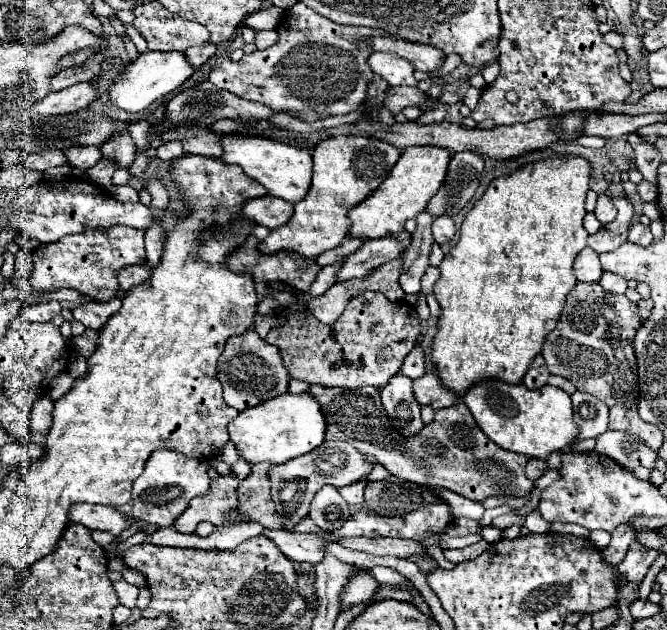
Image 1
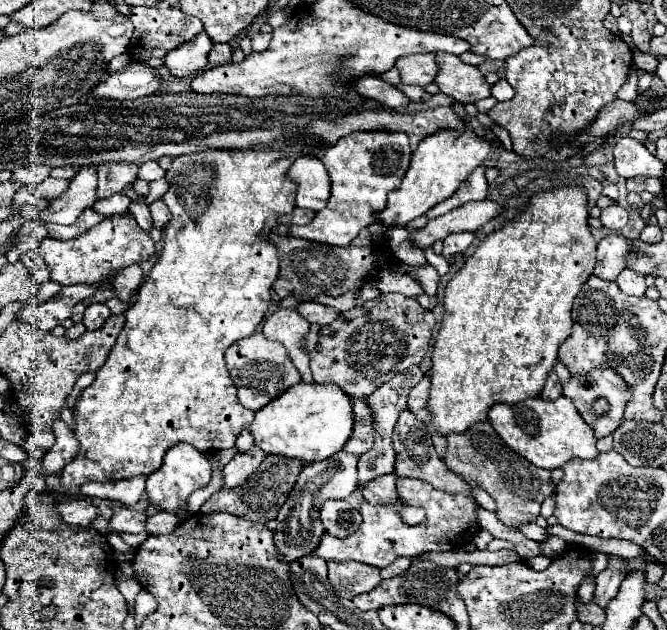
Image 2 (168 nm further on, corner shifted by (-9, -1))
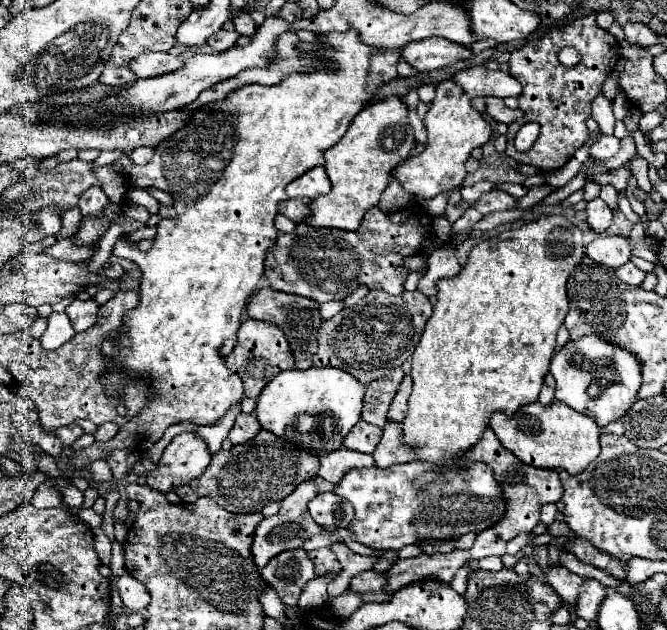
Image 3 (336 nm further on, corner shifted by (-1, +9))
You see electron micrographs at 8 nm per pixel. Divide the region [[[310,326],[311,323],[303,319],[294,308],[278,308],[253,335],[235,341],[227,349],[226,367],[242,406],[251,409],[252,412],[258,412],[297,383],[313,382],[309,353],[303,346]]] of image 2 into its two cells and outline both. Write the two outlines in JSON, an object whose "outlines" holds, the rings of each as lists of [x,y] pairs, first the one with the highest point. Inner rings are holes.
{"outlines":[[[[278,308],[275,313],[266,318],[260,328],[267,339],[284,345],[288,355],[290,355],[292,364],[300,373],[304,383],[313,382],[313,375],[309,365],[309,353],[306,347],[303,346],[310,326],[311,323],[303,319],[294,308]]],[[[260,329],[253,335],[235,341],[225,352],[225,361],[240,404],[252,412],[258,412],[290,387],[302,382],[284,345],[267,339]]]]}

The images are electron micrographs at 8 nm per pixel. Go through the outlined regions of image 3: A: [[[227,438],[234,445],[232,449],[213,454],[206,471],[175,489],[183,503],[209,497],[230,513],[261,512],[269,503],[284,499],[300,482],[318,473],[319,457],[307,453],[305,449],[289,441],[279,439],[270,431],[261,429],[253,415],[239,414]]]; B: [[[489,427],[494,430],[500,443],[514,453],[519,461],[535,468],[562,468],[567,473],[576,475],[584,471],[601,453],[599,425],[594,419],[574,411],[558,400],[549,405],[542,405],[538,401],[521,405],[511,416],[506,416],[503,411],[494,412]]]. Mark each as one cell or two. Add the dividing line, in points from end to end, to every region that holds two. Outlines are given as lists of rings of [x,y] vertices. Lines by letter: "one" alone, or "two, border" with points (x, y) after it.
A: two, border (261, 430), (245, 443), (234, 446)
B: one

